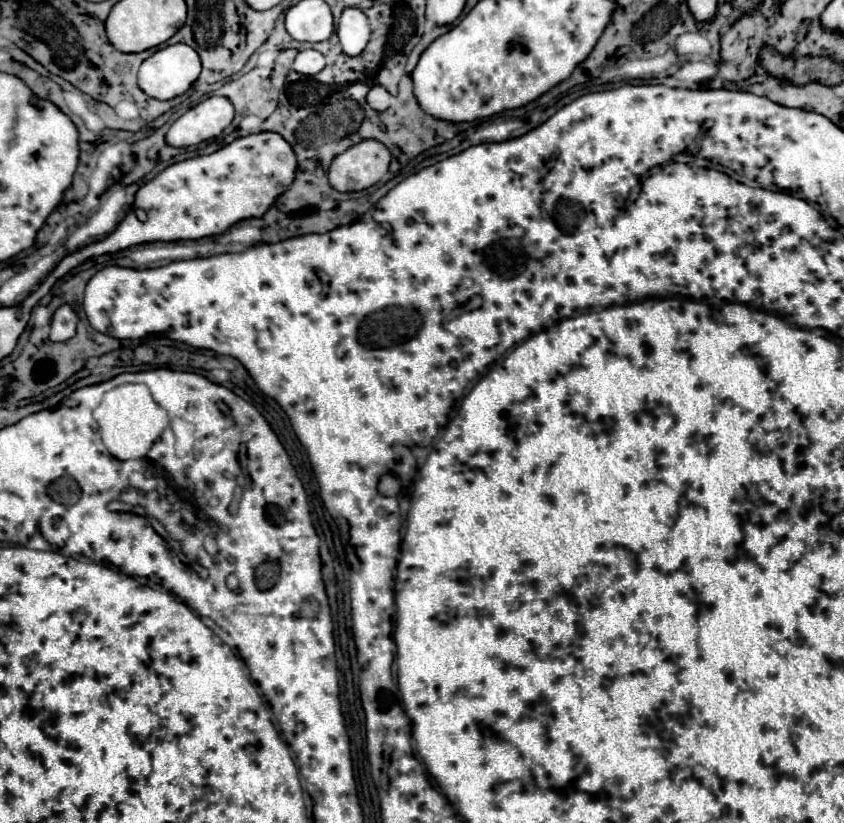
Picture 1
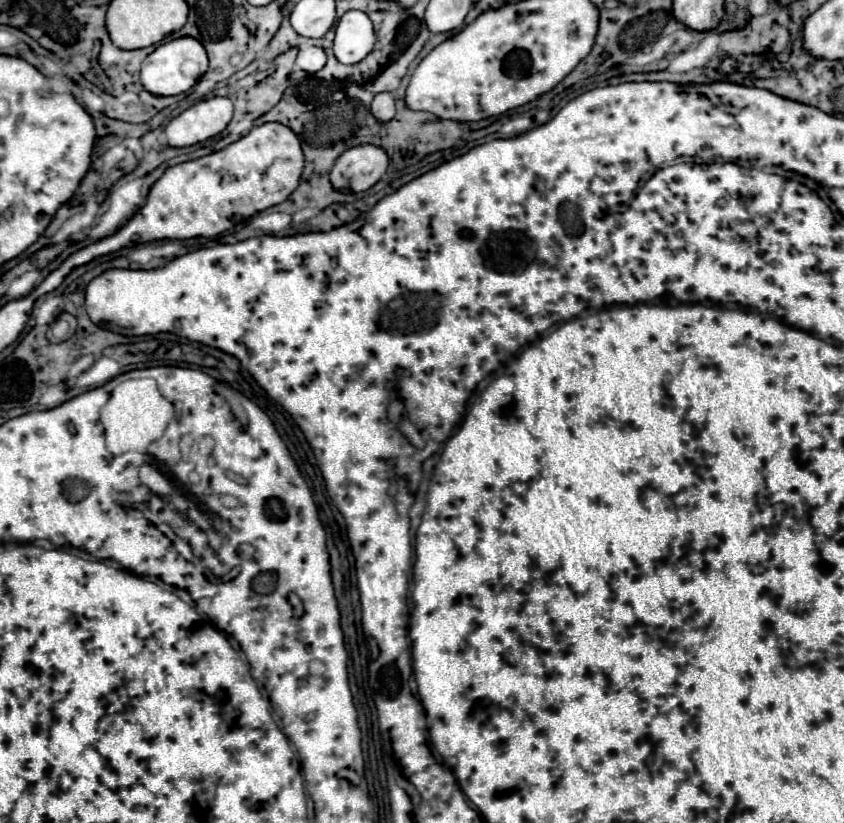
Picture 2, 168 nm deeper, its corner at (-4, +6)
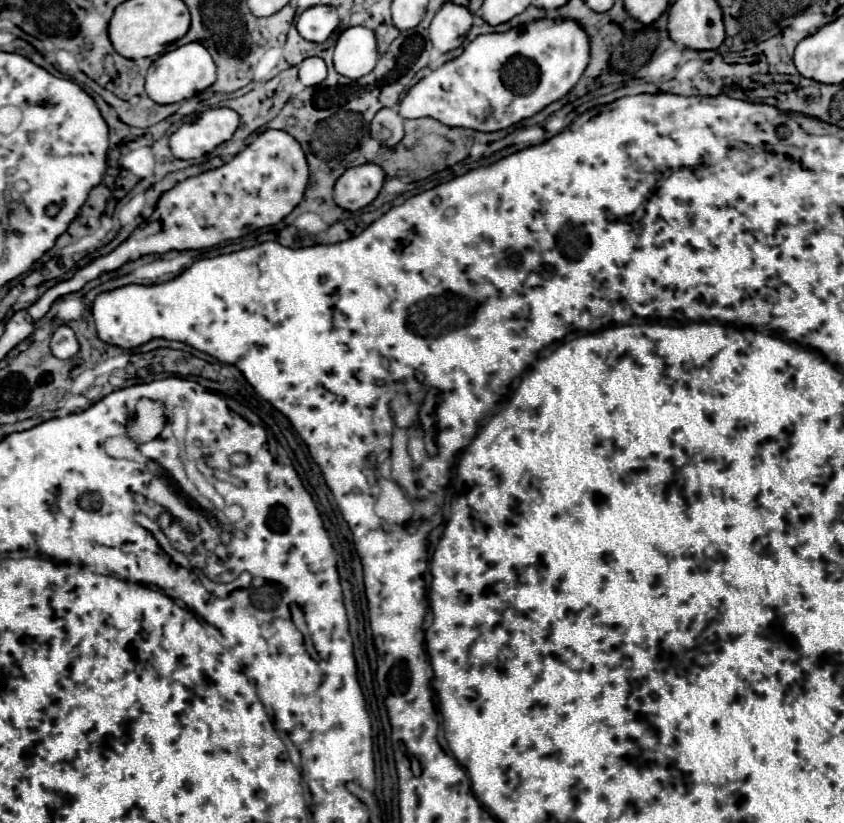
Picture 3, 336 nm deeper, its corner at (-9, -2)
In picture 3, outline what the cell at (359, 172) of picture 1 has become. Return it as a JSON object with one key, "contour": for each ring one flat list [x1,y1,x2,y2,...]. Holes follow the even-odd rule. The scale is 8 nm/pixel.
{"contour":[[366,163,346,169,336,181,334,201,346,211,358,211,370,205,384,185,384,171,378,165]]}

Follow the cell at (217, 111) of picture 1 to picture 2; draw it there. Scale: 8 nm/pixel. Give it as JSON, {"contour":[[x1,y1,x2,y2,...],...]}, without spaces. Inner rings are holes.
{"contour":[[211,97,195,103,169,121,165,135,171,147,189,147,221,133,233,117,233,105,227,97]]}

